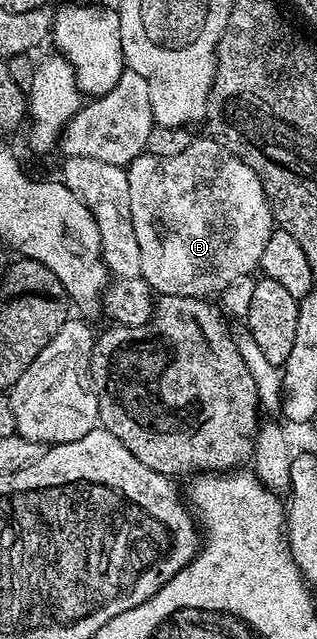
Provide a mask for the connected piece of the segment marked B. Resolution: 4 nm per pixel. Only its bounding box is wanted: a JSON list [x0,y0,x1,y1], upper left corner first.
[60,71,274,298]

